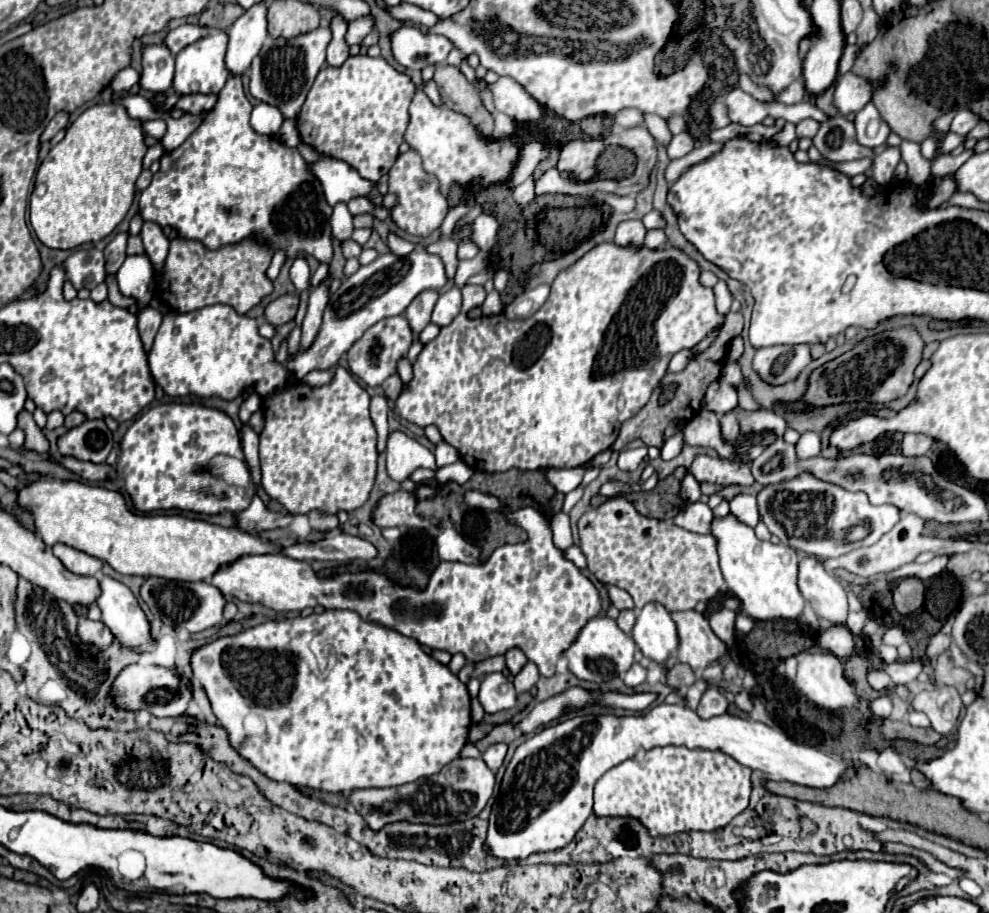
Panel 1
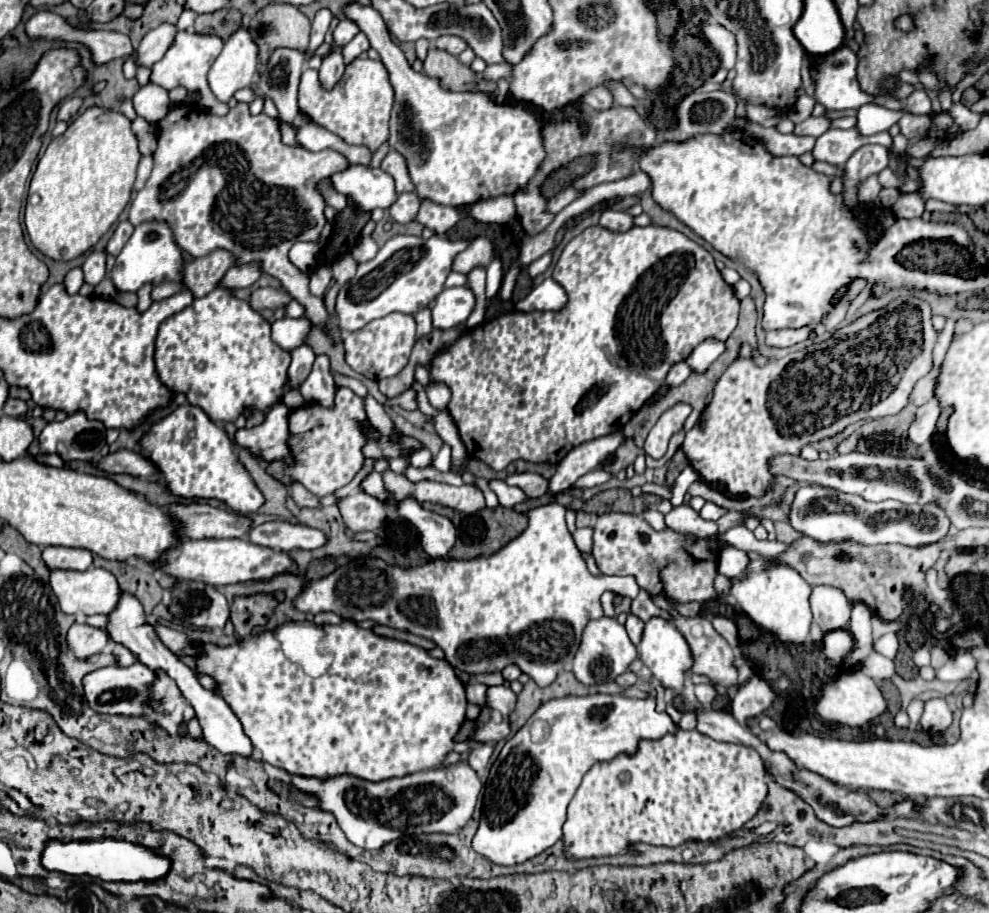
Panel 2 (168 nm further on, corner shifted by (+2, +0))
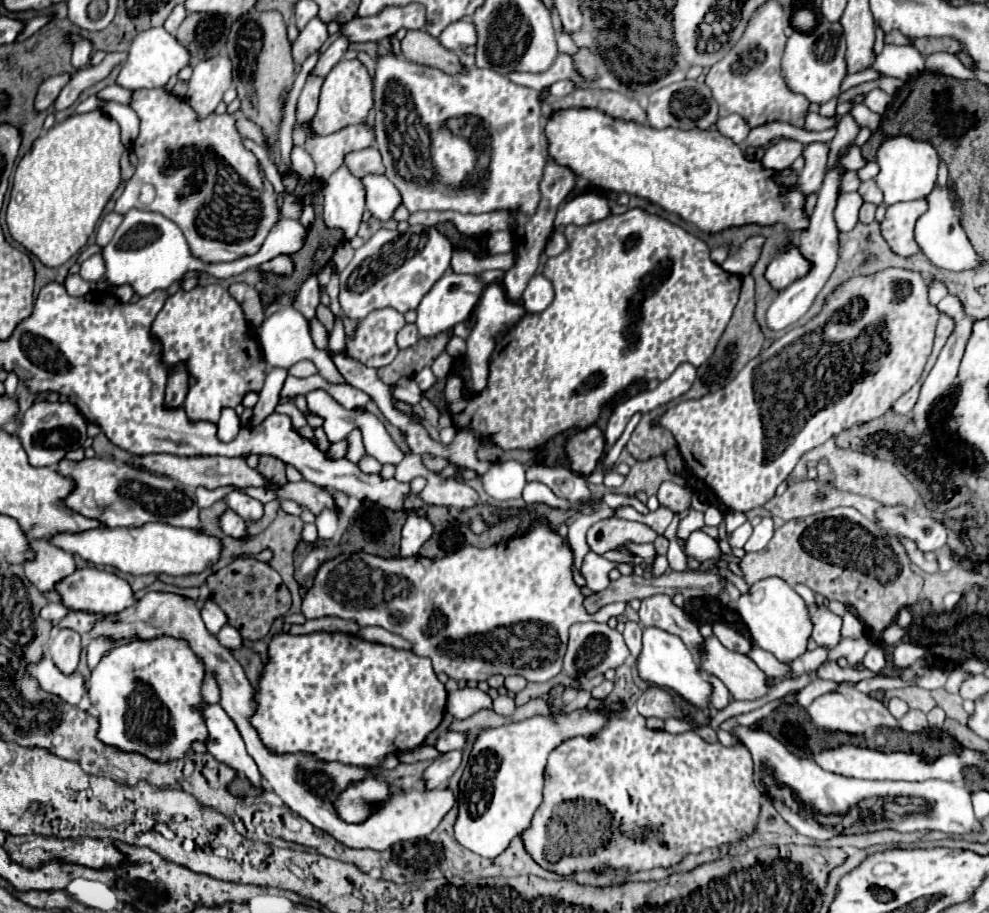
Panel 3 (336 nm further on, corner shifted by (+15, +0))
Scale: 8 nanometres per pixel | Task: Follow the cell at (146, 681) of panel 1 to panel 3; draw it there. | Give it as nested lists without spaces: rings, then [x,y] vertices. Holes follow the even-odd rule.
[[[41,658],[35,664],[25,664],[25,674],[37,680],[45,692],[57,694],[69,704],[79,704],[79,700],[87,694],[85,680],[81,678],[81,674],[61,674],[51,658]]]

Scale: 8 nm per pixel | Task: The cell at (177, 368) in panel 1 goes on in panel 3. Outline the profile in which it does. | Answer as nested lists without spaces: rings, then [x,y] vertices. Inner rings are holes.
[[[219,284],[195,286],[193,290],[179,290],[177,294],[169,296],[163,310],[155,318],[153,336],[163,342],[163,360],[167,362],[167,366],[171,368],[177,362],[183,362],[183,364],[187,364],[187,370],[195,378],[195,384],[191,386],[189,396],[185,398],[185,404],[183,404],[187,418],[191,422],[201,422],[201,420],[217,422],[221,408],[225,408],[225,406],[235,408],[249,390],[259,392],[263,388],[267,364],[263,360],[259,344],[257,344],[255,336],[251,334],[249,324],[243,318],[241,306],[235,302],[235,298],[231,298],[227,288],[223,288]]]

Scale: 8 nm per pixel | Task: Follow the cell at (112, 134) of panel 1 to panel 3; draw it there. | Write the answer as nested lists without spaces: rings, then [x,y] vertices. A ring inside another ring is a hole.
[[[101,110],[75,114],[39,136],[15,170],[11,200],[7,208],[7,226],[11,238],[19,242],[27,252],[35,254],[45,266],[55,268],[65,264],[87,244],[107,200],[117,190],[121,182],[119,160],[123,150],[125,148],[119,140],[119,124]]]

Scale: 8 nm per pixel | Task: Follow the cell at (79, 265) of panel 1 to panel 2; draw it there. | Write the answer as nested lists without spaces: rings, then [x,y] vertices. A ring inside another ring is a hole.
[[[90,252],[82,264],[84,282],[96,286],[106,276],[106,252]]]

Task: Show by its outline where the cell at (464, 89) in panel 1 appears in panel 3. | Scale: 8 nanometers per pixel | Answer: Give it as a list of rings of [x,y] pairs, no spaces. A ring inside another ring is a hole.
[[[409,30],[401,40],[401,52],[411,62],[433,66],[447,74],[463,72],[459,56],[453,50],[441,46],[441,42],[425,30]]]

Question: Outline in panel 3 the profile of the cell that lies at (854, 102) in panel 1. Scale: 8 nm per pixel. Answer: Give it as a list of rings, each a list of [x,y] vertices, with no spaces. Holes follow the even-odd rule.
[[[819,18],[817,26],[811,32],[795,30],[785,46],[783,62],[781,62],[783,80],[789,90],[807,96],[809,102],[825,104],[831,98],[839,96],[839,86],[847,76],[845,62],[845,36],[839,22],[825,22]]]

